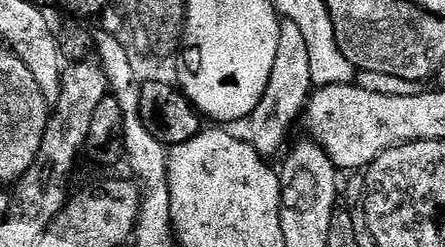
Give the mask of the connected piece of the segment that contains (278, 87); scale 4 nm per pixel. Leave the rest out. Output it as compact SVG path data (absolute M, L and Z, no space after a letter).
M281 21L281 34L277 44L277 54L273 70L269 76L267 87L259 99L259 103L251 110L248 117L236 122L231 132L243 143L253 148L253 152L262 158L269 159L269 156L280 147L293 125L293 120L298 120L299 114L304 110L311 92L311 82L308 71L309 57L307 47L303 43L303 35L299 27L290 21Z

